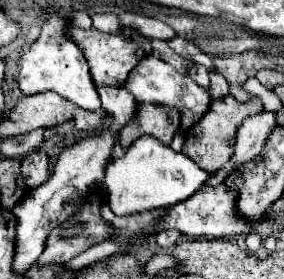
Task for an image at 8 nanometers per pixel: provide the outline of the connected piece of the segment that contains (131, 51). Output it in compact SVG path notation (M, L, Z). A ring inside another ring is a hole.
M69 26L69 36L75 40L75 44L85 52L85 58L91 66L91 74L95 84L109 84L109 86L121 86L129 72L137 66L137 62L141 60L141 56L137 54L137 44L127 38L123 32L119 34L103 34L97 28L89 28L89 30L81 30L75 26Z

